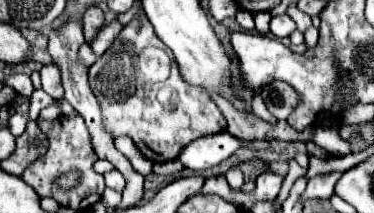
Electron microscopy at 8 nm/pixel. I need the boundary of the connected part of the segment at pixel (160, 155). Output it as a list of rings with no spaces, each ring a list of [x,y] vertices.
[[[144,16],[122,28],[114,44],[88,68],[88,80],[102,106],[106,130],[112,136],[130,136],[150,162],[168,162],[178,158],[182,148],[192,140],[224,132],[226,120],[210,96],[202,96],[200,88],[182,80],[178,64],[172,64],[168,80],[156,84],[142,82],[138,78],[136,60],[138,52],[146,46],[156,46],[168,52],[166,44],[160,42],[152,24]]]

